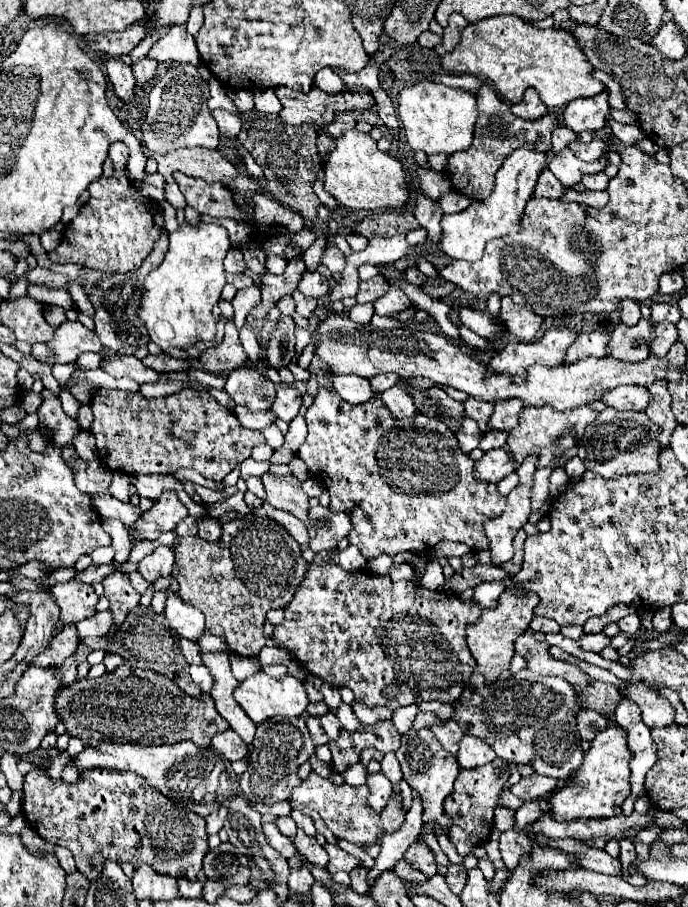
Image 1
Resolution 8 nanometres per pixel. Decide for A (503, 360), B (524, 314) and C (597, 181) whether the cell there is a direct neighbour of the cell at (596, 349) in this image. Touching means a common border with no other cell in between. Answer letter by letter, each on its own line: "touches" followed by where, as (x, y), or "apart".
A: touches (569, 347)
B: apart
C: apart

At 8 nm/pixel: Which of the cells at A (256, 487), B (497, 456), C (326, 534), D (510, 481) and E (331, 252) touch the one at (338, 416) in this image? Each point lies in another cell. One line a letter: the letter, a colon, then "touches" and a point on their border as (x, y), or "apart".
A: apart
B: touches (479, 478)
C: touches (347, 515)
D: touches (498, 491)
E: apart

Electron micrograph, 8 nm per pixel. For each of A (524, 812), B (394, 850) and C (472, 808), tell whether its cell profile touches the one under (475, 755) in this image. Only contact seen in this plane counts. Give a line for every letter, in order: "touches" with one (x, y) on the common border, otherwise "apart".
A: apart
B: apart
C: touches (478, 766)

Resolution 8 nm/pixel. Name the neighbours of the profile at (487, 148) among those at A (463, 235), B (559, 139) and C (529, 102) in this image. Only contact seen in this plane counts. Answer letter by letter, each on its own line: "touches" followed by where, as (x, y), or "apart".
A: touches (504, 161)
B: touches (550, 138)
C: touches (522, 117)

